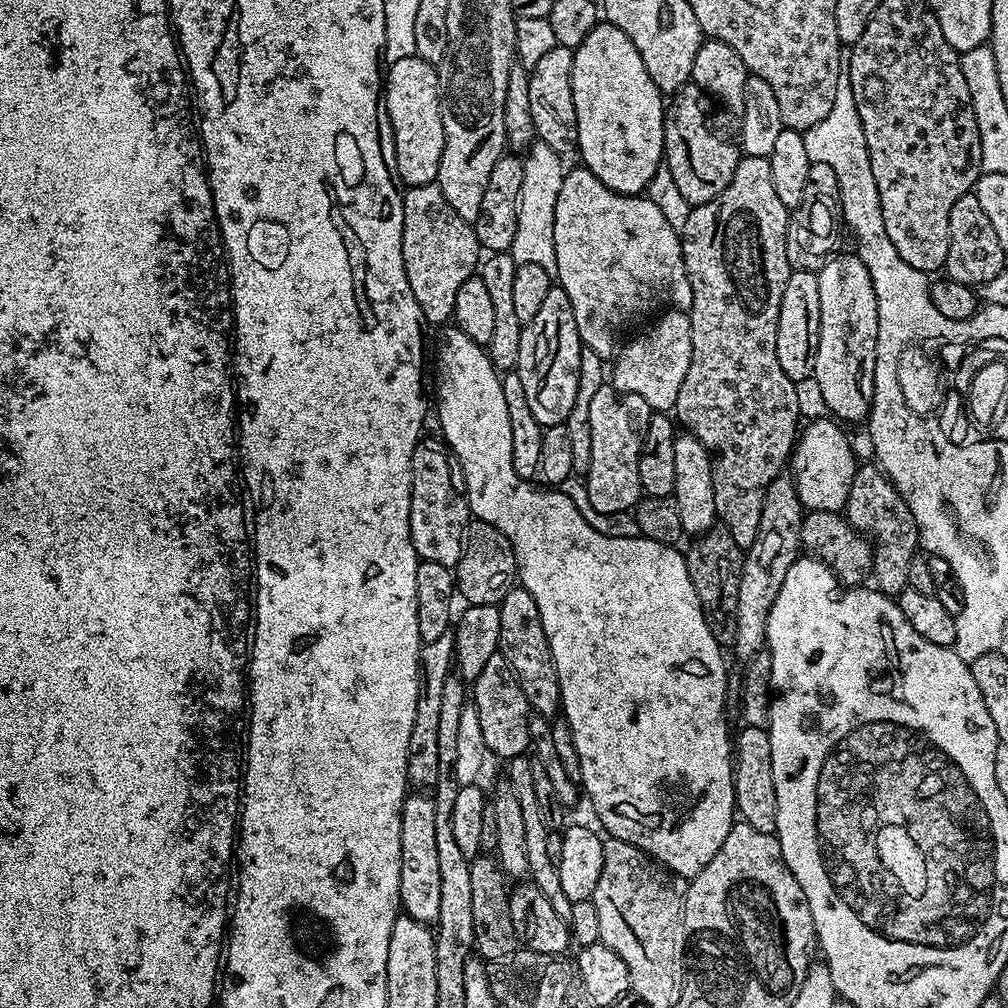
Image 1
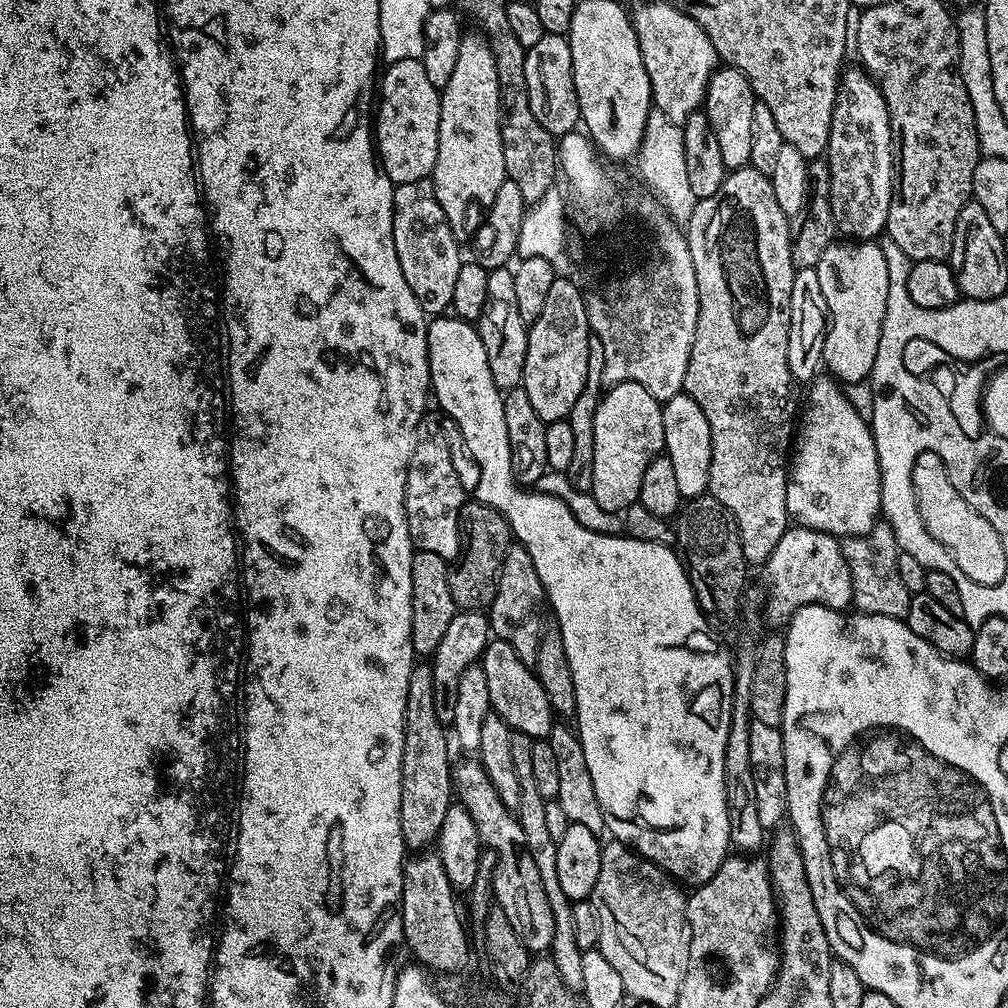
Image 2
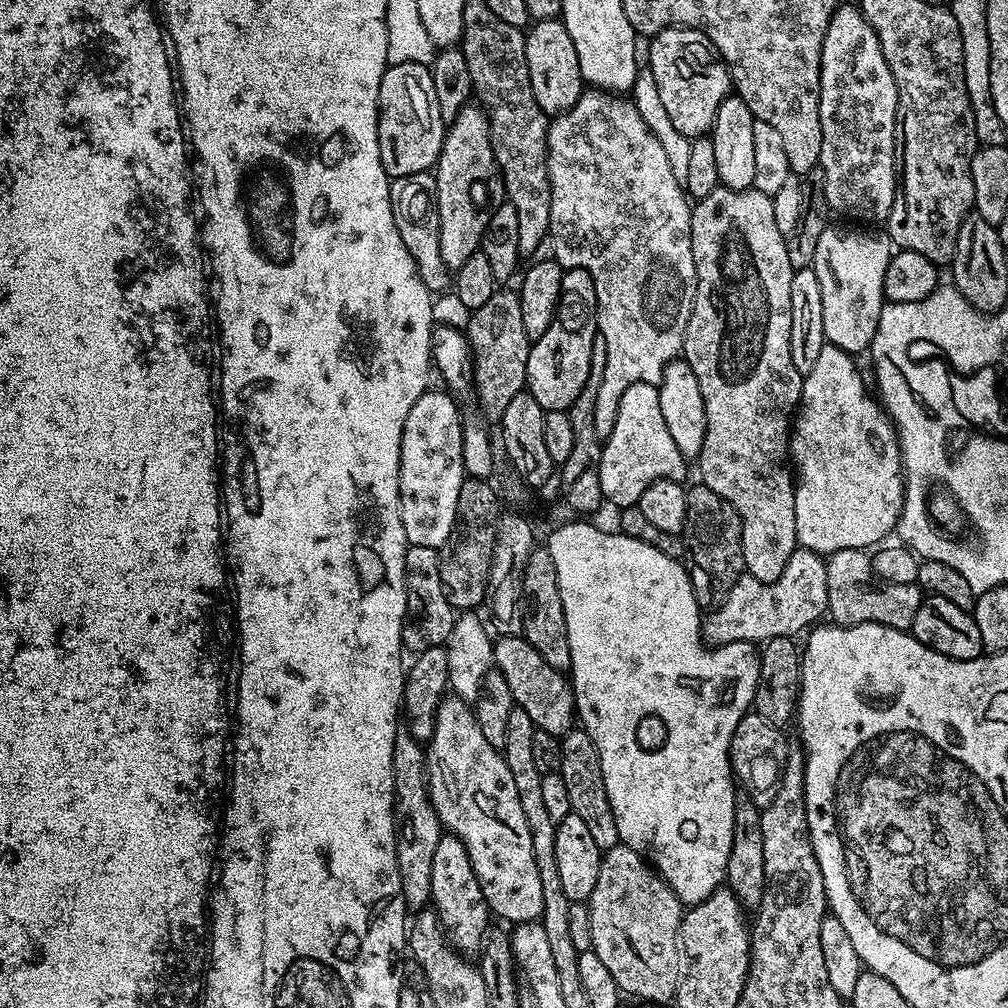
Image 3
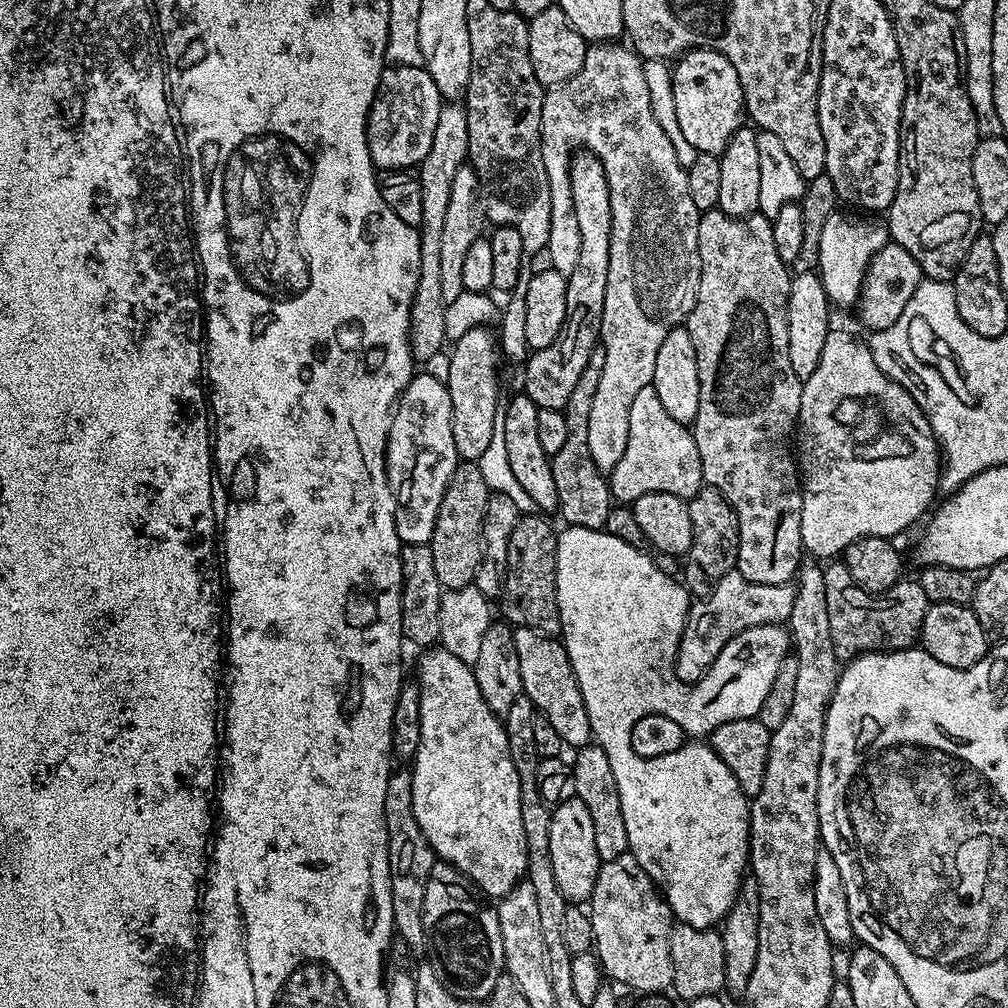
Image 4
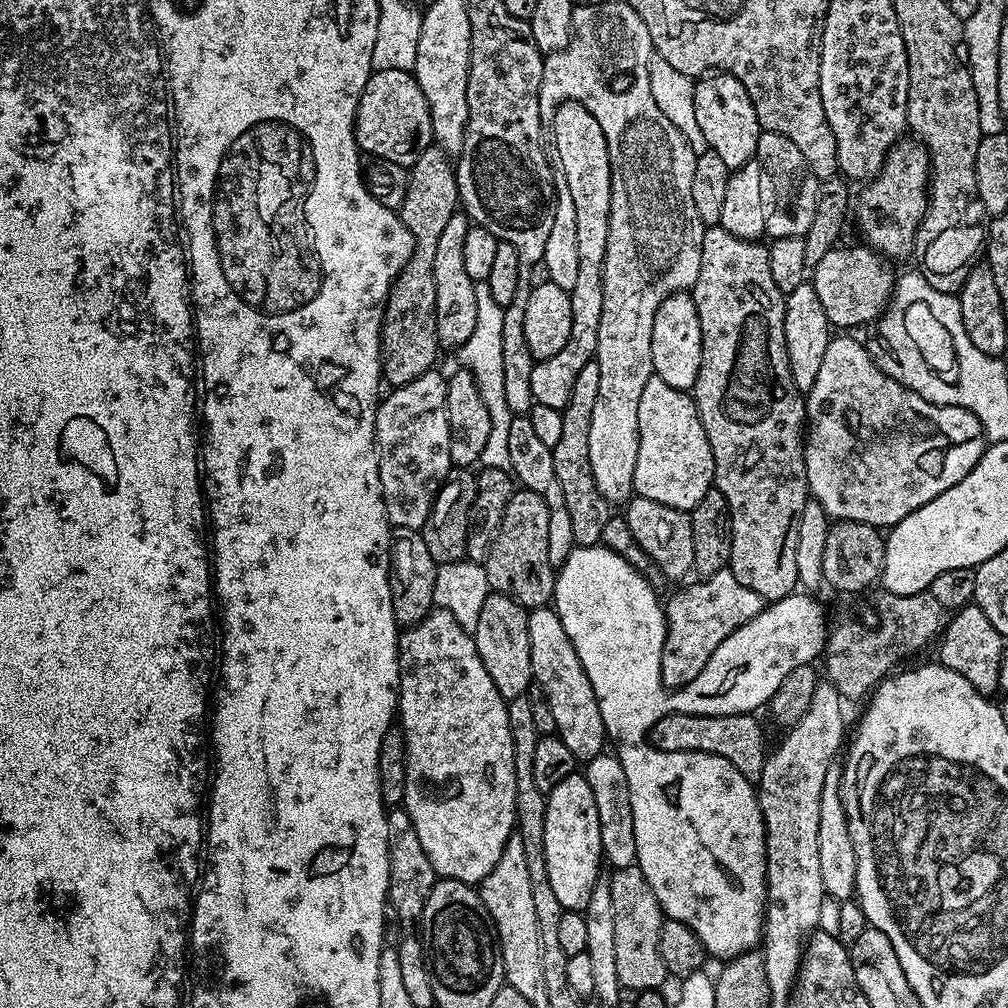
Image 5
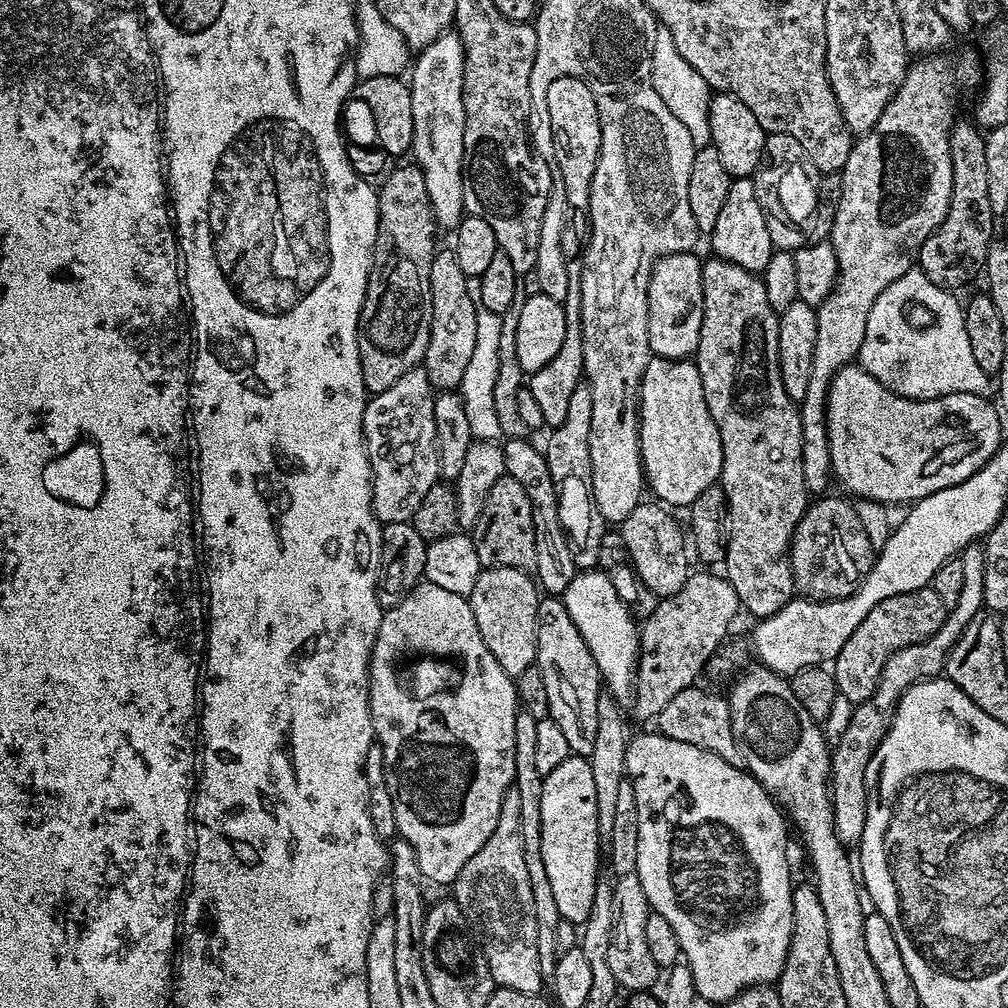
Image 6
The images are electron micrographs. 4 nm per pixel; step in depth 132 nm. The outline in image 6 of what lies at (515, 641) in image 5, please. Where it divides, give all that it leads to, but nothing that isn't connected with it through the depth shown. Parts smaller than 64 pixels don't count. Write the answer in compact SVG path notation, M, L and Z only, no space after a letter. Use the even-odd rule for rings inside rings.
M504 566L494 572L482 574L476 579L468 605L474 610L474 622L478 622L482 642L486 642L490 654L498 658L498 666L515 678L522 674L522 670L536 663L536 627L542 592L537 581L523 568Z

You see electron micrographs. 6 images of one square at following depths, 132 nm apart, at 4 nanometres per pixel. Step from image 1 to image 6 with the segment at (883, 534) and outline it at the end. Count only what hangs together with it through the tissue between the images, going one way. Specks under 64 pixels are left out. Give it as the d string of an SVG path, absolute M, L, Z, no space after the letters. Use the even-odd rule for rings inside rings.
M932 587L919 588L910 594L894 594L894 598L886 598L862 618L862 626L850 634L846 646L836 655L834 661L834 675L836 690L852 705L861 704L874 690L880 681L882 670L890 658L903 648L915 649L923 645L926 638L930 638L942 626L948 616L948 609L944 607L942 598Z

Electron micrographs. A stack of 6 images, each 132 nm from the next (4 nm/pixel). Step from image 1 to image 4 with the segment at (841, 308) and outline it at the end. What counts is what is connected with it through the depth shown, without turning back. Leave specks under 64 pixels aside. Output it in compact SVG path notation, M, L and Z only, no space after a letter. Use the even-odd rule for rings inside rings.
M837 210L822 226L822 242L818 242L818 275L828 295L829 305L848 308L860 299L864 275L878 250L890 242L887 223L857 214L852 210ZM856 215L856 216L855 216ZM865 216L865 217L864 217ZM872 219L872 220L867 220Z

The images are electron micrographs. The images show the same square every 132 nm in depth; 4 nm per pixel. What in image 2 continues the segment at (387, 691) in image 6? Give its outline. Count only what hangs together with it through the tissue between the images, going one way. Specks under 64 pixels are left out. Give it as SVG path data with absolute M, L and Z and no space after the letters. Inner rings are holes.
M464 759L468 760L461 764L459 761L453 767L452 783L459 803L470 810L470 818L474 818L474 826L478 826L481 845L496 852L492 879L495 903L506 914L506 918L510 918L510 926L514 926L529 953L547 953L554 942L554 914L542 886L542 874L538 874L538 866L534 866L534 858L530 858L530 850L526 850L526 834L522 834L519 819L504 805L502 798L498 798L498 790L494 790L479 759Z

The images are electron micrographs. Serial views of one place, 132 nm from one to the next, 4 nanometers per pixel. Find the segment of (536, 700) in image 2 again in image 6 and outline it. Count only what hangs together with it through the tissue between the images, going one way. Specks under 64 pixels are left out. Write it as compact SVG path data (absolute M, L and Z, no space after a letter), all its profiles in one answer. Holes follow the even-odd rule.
M544 598L538 606L536 627L536 663L546 681L548 715L566 734L573 753L591 757L594 738L598 735L598 698L602 695L602 677L596 659L586 646L574 618L566 610L563 599Z

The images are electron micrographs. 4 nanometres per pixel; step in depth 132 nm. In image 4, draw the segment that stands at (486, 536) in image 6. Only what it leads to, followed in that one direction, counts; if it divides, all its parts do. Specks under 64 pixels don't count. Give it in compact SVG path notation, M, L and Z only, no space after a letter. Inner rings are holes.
M541 514L521 515L518 526L514 526L514 534L510 534L510 546L508 547L508 568L504 571L504 590L499 597L498 603L500 608L504 611L503 619L509 625L516 628L529 628L535 632L543 632L545 636L556 636L561 631L560 626L560 611L558 610L558 602L556 601L556 537L558 535L557 529L552 529L552 524L546 517Z

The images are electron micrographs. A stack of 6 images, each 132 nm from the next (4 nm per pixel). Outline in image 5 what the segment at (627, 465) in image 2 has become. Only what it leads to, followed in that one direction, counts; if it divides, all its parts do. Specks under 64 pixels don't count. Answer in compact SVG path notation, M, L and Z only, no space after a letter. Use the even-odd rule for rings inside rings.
M655 375L646 382L638 406L640 445L638 458L634 462L632 490L635 495L654 498L654 502L662 502L671 508L691 510L714 484L714 458L706 430L702 426L700 415L691 407L671 416L670 413L655 408L650 402L676 400L681 399L681 396L677 388L666 386L666 382Z

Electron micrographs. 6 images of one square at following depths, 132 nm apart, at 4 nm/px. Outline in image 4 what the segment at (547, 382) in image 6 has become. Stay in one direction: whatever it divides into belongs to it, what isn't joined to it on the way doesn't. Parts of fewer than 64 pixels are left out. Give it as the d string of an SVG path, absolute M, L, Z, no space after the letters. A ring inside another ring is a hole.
M577 150L572 153L569 163L570 198L573 199L574 216L578 218L578 234L582 238L582 250L578 250L578 266L568 277L566 286L566 318L558 338L545 348L535 349L526 361L524 372L524 388L526 395L540 408L564 409L570 402L570 393L586 370L586 362L590 362L590 354L598 346L602 314L606 302L606 278L610 270L610 238L612 237L612 207L610 206L610 186L606 182L606 170L602 162L587 150Z

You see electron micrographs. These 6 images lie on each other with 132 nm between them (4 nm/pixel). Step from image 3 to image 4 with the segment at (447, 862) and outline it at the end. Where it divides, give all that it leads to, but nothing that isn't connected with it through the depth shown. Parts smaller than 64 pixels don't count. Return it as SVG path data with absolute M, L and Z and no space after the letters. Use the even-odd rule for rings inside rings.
M436 862L433 866L426 882L424 930L427 955L446 990L450 990L454 998L487 1001L494 990L494 982L506 972L502 926L495 907L453 864Z

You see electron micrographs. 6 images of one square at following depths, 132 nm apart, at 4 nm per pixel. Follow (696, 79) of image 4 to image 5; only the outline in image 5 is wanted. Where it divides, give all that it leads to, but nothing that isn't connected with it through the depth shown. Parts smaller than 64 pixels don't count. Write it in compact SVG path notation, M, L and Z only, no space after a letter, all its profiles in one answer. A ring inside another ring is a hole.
M708 74L703 78L697 79L695 86L694 114L698 117L698 127L702 130L702 138L705 145L711 151L716 152L718 158L722 158L722 162L726 162L726 166L730 170L737 169L738 162L749 163L753 159L750 155L750 150L756 150L754 138L760 137L762 129L758 122L758 114L754 114L754 102L750 102L742 82L738 82L738 78L727 74Z

